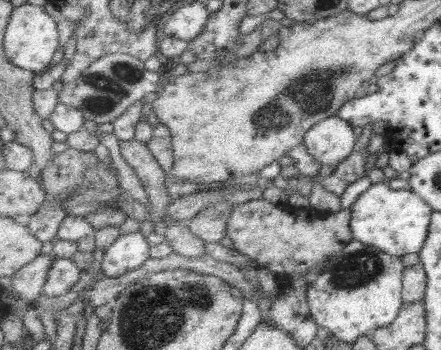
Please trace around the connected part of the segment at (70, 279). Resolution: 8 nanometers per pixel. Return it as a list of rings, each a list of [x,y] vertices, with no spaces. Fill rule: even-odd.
[[[56,259],[54,269],[50,271],[44,293],[49,297],[62,297],[76,289],[83,271],[73,259]]]

